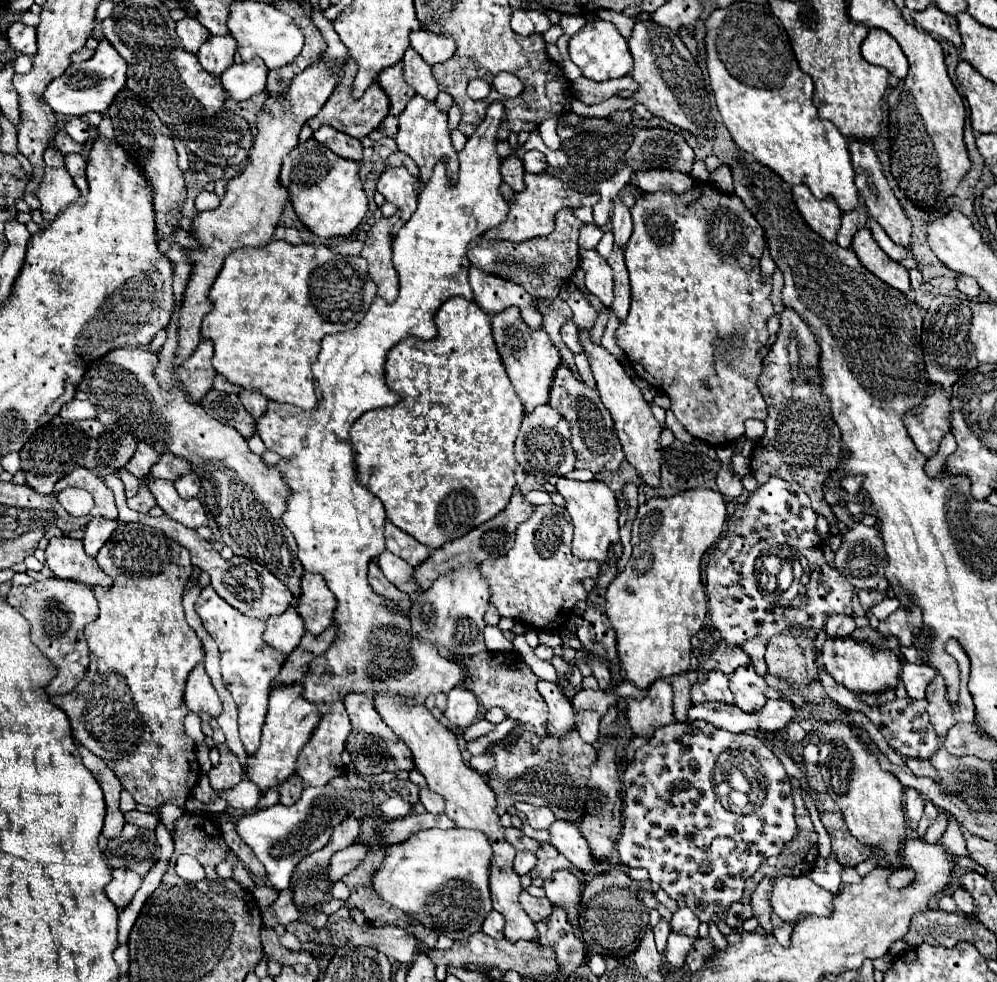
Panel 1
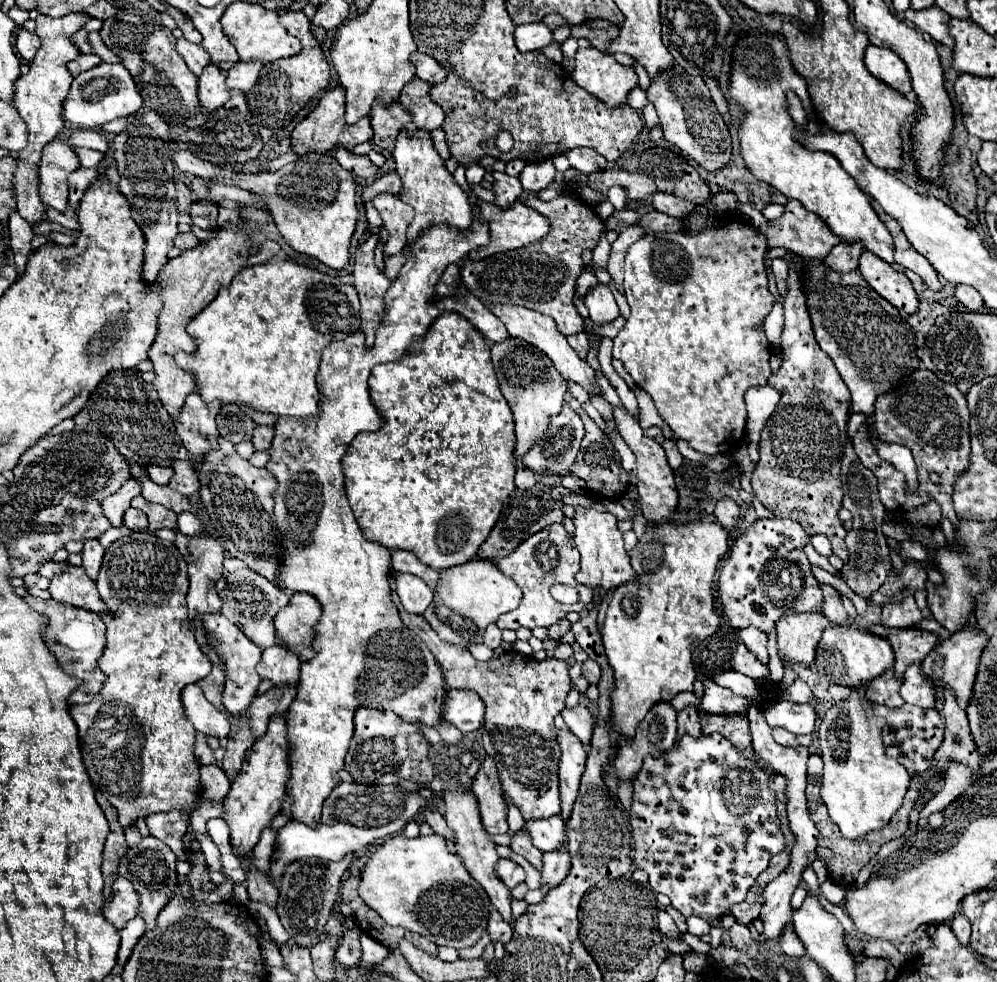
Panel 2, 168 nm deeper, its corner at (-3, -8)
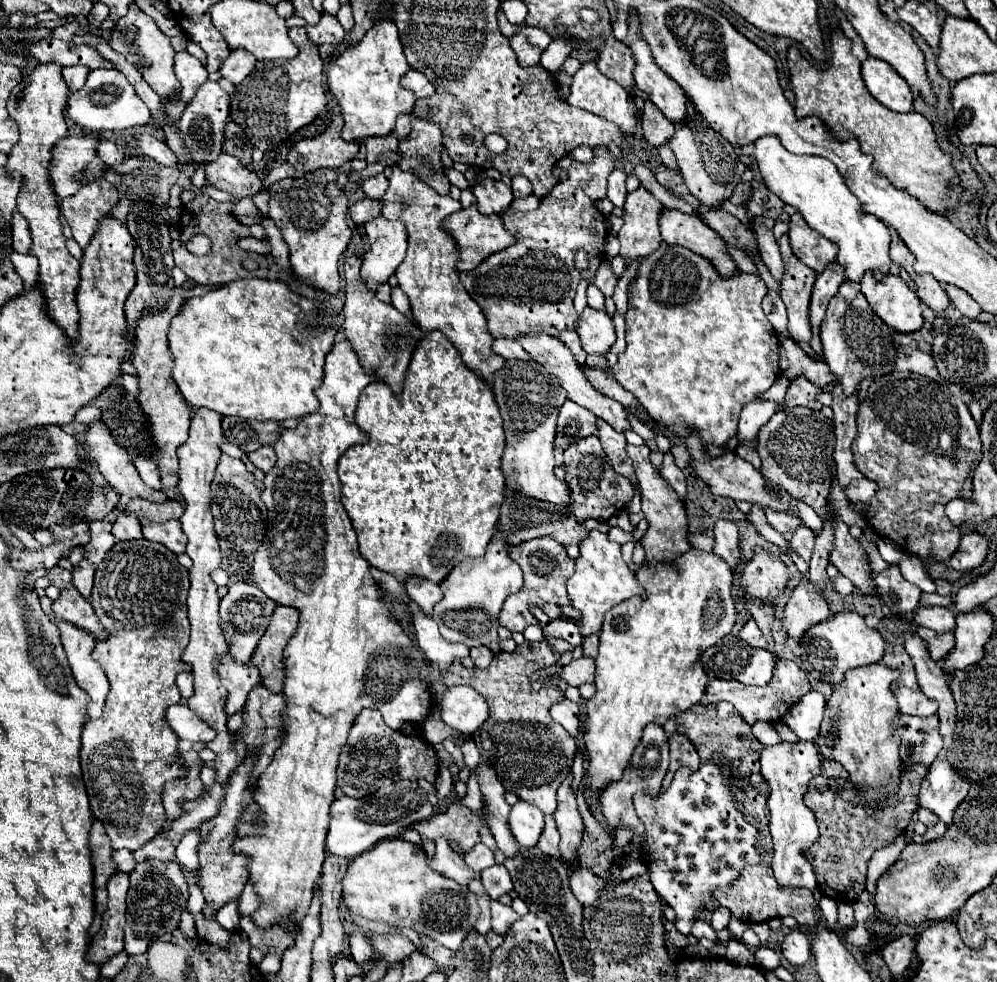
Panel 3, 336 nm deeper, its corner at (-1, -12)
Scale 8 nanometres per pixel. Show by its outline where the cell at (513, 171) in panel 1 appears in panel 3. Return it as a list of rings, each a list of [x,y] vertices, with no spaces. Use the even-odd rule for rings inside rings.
[[[486,178],[478,186],[474,186],[472,192],[478,200],[478,208],[482,214],[502,214],[510,208],[514,200],[512,188],[506,186],[502,180]]]

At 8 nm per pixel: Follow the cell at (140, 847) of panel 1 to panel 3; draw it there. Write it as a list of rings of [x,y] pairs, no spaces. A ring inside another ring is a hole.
[[[142,860],[130,872],[130,890],[128,890],[128,910],[126,910],[126,928],[124,928],[124,950],[128,954],[144,954],[152,940],[174,930],[180,922],[180,914],[188,902],[188,882],[182,876],[176,862],[162,860]]]

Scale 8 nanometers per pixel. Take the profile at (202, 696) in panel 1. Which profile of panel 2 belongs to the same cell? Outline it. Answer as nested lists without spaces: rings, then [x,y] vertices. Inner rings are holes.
[[[190,684],[182,690],[182,704],[184,704],[186,718],[192,722],[192,726],[198,732],[206,736],[214,736],[214,738],[228,736],[230,732],[228,716],[222,714],[216,706],[212,706],[204,698],[202,688],[198,684]]]

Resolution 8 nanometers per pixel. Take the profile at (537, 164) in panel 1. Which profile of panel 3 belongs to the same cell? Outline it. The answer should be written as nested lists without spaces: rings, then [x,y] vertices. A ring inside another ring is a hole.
[[[514,176],[512,190],[514,190],[514,198],[524,198],[524,196],[532,194],[532,184],[524,176]]]

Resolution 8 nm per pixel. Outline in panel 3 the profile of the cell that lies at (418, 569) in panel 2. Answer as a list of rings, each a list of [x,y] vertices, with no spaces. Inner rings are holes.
[[[410,576],[404,586],[406,586],[408,596],[424,610],[424,614],[432,614],[434,604],[442,600],[440,586],[436,582],[422,578],[422,576]]]

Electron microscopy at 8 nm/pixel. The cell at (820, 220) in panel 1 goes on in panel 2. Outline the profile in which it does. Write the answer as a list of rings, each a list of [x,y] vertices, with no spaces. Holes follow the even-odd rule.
[[[790,200],[786,204],[786,212],[782,218],[778,220],[766,220],[756,208],[748,206],[748,204],[740,204],[736,206],[736,210],[750,222],[750,224],[758,224],[760,232],[764,232],[766,240],[768,240],[768,250],[776,248],[776,246],[784,246],[784,248],[790,250],[794,254],[801,256],[806,260],[824,260],[828,256],[828,252],[840,244],[842,240],[838,236],[834,236],[828,226],[816,216],[816,214],[810,214],[798,200]]]

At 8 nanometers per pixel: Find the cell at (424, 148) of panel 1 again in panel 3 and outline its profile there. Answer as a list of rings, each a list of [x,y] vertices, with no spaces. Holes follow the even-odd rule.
[[[394,166],[390,186],[382,198],[382,216],[402,220],[408,228],[408,252],[404,262],[396,268],[398,284],[408,294],[412,314],[420,328],[424,332],[442,330],[462,354],[464,364],[480,372],[484,380],[492,384],[492,374],[504,366],[504,358],[492,352],[492,338],[486,332],[484,314],[458,278],[456,264],[460,262],[460,246],[444,230],[444,220],[458,210],[462,210],[460,200],[454,200],[448,194],[438,194],[420,176],[416,176],[416,172],[406,172],[400,170],[400,166]]]

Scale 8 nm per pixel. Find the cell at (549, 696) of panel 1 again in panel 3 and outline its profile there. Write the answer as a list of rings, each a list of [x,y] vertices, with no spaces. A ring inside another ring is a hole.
[[[572,772],[558,788],[558,810],[554,814],[560,836],[562,836],[560,852],[568,866],[576,858],[576,848],[582,840],[582,830],[584,830],[582,818],[580,818],[580,812],[576,806],[576,796],[574,796],[574,790],[570,784],[572,784]]]

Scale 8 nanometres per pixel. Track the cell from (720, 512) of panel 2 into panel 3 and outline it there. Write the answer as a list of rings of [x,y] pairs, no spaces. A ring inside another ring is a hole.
[[[718,520],[714,526],[714,552],[722,556],[732,568],[740,564],[740,546],[738,546],[738,528],[730,520]]]

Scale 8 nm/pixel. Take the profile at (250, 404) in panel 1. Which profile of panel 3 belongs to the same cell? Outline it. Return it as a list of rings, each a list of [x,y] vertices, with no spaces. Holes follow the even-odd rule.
[[[260,446],[256,452],[250,452],[250,454],[248,454],[248,460],[250,460],[256,468],[268,472],[268,470],[276,464],[276,454],[274,454],[274,448],[272,448],[272,446]]]

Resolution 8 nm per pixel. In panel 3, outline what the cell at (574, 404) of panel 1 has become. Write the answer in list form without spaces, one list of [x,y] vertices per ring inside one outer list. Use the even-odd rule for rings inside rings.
[[[588,436],[574,444],[574,450],[564,452],[564,468],[566,468],[566,484],[570,488],[570,510],[576,520],[582,522],[586,518],[610,518],[626,508],[634,494],[634,486],[628,478],[616,474],[612,464],[602,450],[598,436]]]

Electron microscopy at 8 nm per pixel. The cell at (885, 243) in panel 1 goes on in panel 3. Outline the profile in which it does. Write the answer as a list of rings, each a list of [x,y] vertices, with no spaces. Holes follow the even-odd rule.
[[[764,136],[754,142],[754,158],[764,184],[784,204],[794,206],[804,220],[824,238],[838,246],[838,262],[846,268],[846,278],[860,282],[864,272],[874,272],[876,278],[888,274],[890,268],[890,234],[882,220],[862,210],[862,202],[850,192],[834,164],[822,156],[798,156],[788,152],[778,136]]]

